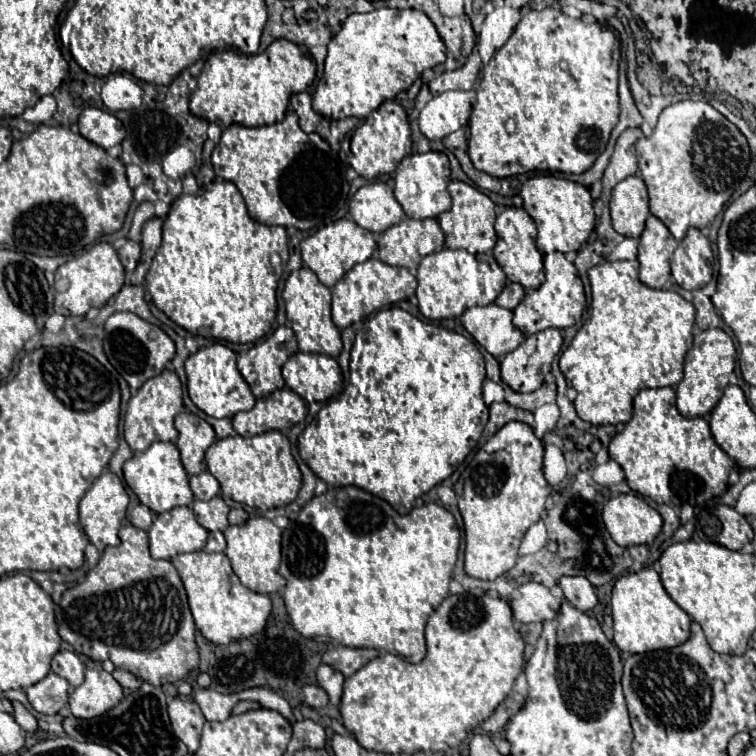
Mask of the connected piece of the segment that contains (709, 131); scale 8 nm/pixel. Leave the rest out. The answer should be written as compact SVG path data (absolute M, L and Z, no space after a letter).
M682 100L664 108L654 128L654 134L636 142L636 154L640 174L650 194L650 212L668 226L678 242L684 238L688 228L706 228L712 224L716 214L722 212L724 204L738 188L740 180L746 176L750 164L750 150L744 134L716 108L702 100Z

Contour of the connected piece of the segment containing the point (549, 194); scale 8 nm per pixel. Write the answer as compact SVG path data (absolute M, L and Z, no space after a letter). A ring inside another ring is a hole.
M534 176L522 186L520 196L524 200L524 210L536 222L536 228L538 228L536 244L542 254L548 254L554 250L564 254L570 250L580 250L580 246L594 230L594 224L596 224L594 200L588 188L582 184L570 182L566 178L556 178L556 176Z

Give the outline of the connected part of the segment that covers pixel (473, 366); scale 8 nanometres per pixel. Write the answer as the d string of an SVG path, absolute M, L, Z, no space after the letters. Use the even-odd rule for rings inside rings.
M392 306L392 308L378 310L378 312L370 314L364 320L364 326L356 332L356 340L354 340L354 346L350 352L350 372L352 372L350 382L344 388L344 392L338 398L334 398L332 402L328 402L318 412L318 416L306 426L306 430L300 434L300 438L298 438L300 458L326 484L330 484L330 486L358 486L358 488L362 488L374 496L380 496L388 504L392 504L396 512L408 514L418 496L426 494L430 488L434 488L436 484L446 480L462 464L462 460L477 447L478 438L481 437L482 430L484 430L484 424L488 422L488 406L482 400L482 382L486 378L484 358L480 354L478 346L474 344L474 340L470 340L468 336L462 336L454 330L446 330L442 326L426 324L426 322L418 320L416 316L408 314L406 310Z

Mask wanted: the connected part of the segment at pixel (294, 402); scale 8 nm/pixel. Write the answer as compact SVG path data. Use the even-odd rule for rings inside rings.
M282 388L260 398L252 410L238 412L232 424L240 436L256 436L268 430L286 430L304 418L306 402L290 388Z

